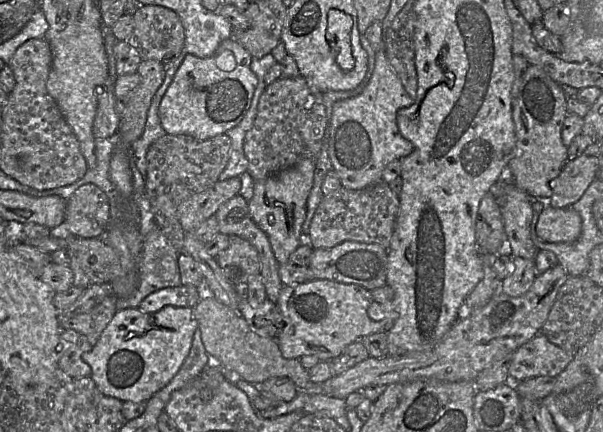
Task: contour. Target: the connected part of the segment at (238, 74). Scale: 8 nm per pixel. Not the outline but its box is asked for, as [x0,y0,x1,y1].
[158,37,257,140]

